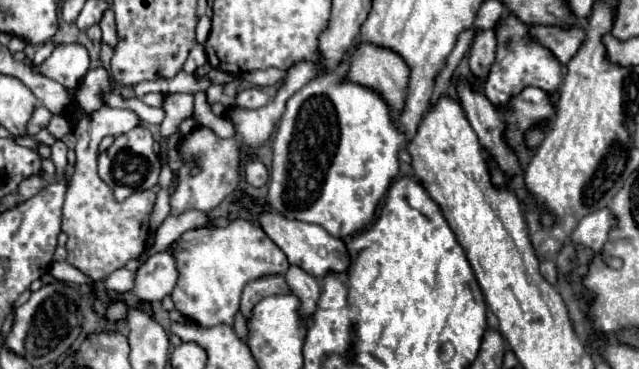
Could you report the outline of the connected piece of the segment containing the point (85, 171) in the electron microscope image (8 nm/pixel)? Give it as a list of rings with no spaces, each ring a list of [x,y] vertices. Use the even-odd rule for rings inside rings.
[[[106,105],[100,111],[82,117],[74,129],[74,135],[78,139],[78,145],[74,149],[76,171],[66,191],[64,215],[62,215],[62,231],[68,235],[66,261],[92,279],[92,293],[102,303],[106,303],[108,291],[96,287],[96,281],[106,279],[112,271],[122,269],[130,259],[138,259],[144,253],[146,237],[148,237],[148,221],[156,201],[156,193],[138,191],[138,195],[130,195],[130,199],[116,201],[114,193],[100,179],[96,169],[98,143],[106,135],[122,135],[134,129],[138,123],[140,117],[132,109],[114,109]]]

